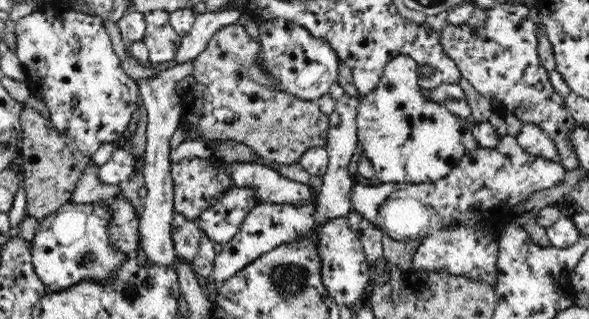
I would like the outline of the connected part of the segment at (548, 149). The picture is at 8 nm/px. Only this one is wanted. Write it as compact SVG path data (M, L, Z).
M533 122L525 124L517 138L522 148L526 148L531 154L553 163L562 162L556 143L537 124Z

